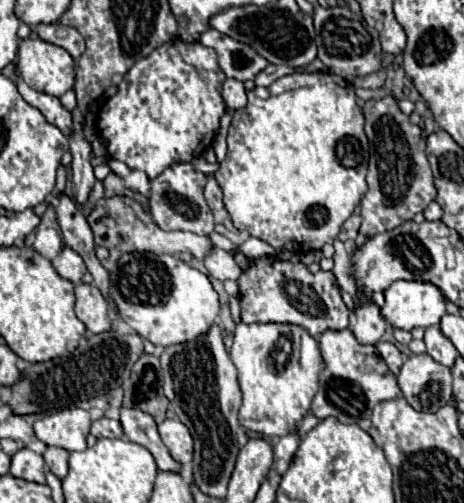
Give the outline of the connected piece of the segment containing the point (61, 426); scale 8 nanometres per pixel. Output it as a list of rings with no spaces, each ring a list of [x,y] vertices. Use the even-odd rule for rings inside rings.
[[[62,409],[58,413],[46,415],[34,423],[36,437],[52,447],[62,447],[66,451],[84,451],[86,437],[90,433],[90,415],[84,409]]]

